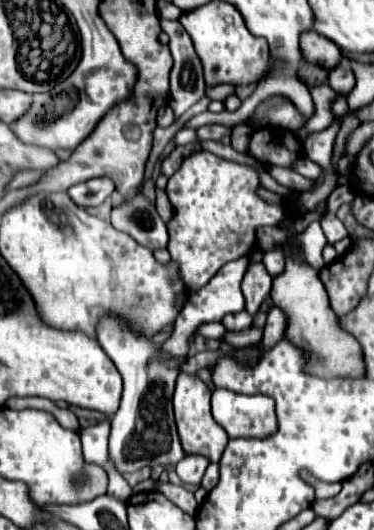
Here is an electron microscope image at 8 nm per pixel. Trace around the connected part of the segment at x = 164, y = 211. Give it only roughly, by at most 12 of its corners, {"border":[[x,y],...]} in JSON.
{"border":[[157,192],[157,212],[165,224],[173,218],[169,198]]}

